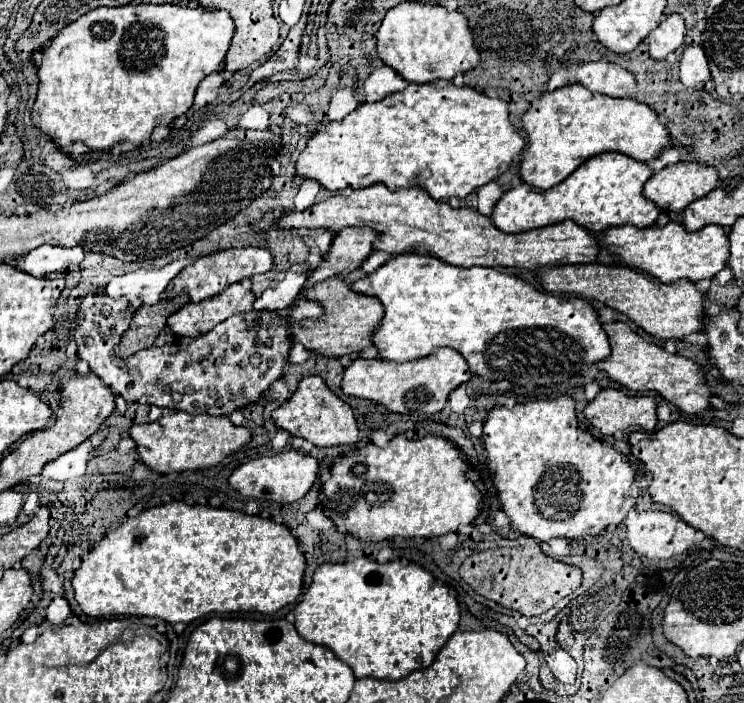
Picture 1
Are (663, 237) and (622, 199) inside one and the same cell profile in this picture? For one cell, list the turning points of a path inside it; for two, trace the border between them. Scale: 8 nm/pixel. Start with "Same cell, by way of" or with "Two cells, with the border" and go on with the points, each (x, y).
Two cells, with the border (597, 234), (615, 226), (633, 225), (639, 228), (650, 228), (655, 225)

